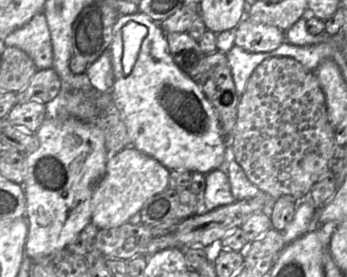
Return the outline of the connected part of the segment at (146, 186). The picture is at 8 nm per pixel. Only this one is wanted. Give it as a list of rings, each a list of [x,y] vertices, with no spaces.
[[[128,146],[109,157],[104,176],[96,184],[91,199],[91,222],[99,229],[118,227],[140,210],[154,195],[166,189],[170,170],[156,159]]]

